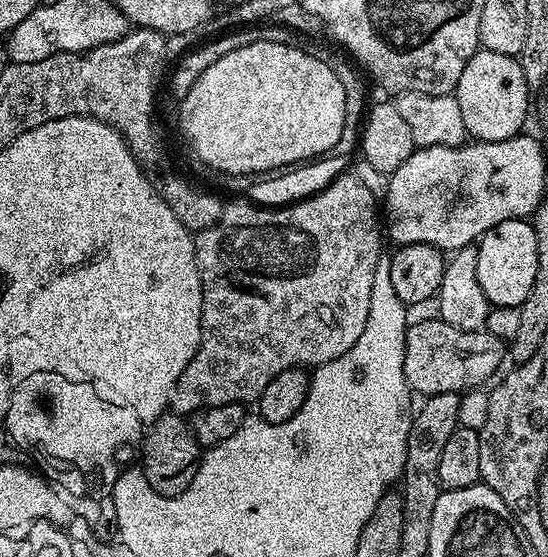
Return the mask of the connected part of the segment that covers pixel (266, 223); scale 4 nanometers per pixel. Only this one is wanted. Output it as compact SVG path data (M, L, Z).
M343 171L329 184L323 187L322 190L315 193L314 196L303 197L301 201L295 201L294 204L288 204L279 208L259 207L257 204L247 203L245 200L234 201L225 206L222 210L222 217L212 227L201 230L194 237L194 250L196 251L196 263L200 271L200 279L202 280L202 338L200 339L200 347L196 351L196 355L192 359L192 363L188 363L188 367L184 367L184 375L180 375L180 379L176 383L176 387L170 396L170 409L179 415L192 415L201 409L208 407L224 407L225 405L242 405L250 401L257 402L258 396L264 391L264 387L268 387L268 383L272 383L272 379L276 379L276 375L280 375L280 371L285 369L297 369L299 367L317 367L328 363L332 359L336 359L340 355L344 355L344 351L348 351L348 347L352 347L352 343L356 343L356 339L360 339L360 334L364 332L364 323L368 323L368 303L372 303L372 279L376 275L376 263L384 255L382 249L382 237L384 241L384 233L378 230L378 221L380 225L380 209L374 206L376 194L368 191L360 179L354 177L353 172Z

